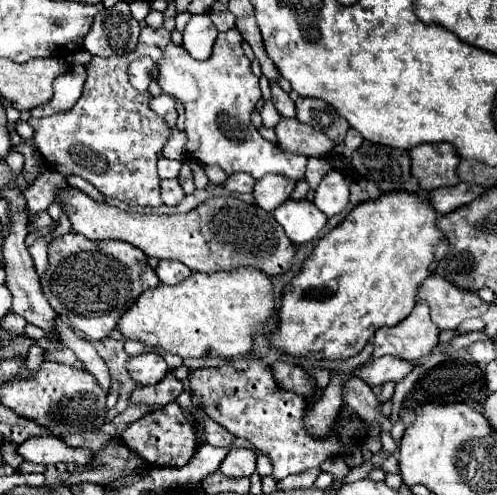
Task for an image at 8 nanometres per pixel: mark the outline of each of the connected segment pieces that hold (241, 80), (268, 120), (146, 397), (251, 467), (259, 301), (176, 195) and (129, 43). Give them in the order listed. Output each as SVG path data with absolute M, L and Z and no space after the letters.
M230 29L218 35L214 53L206 61L196 61L184 47L168 43L160 59L158 85L164 93L174 95L186 111L186 153L190 159L202 165L220 165L228 175L244 171L254 179L266 173L284 173L300 181L304 177L304 155L292 155L266 141L250 121L250 113L260 101L258 77L252 73L250 59L244 55L242 37L238 29Z
M266 101L266 103L264 103L260 115L262 115L262 121L264 121L266 127L276 127L276 123L280 121L280 113L276 111L276 107L274 107L272 101Z
M170 371L160 383L156 385L146 385L146 387L136 387L132 397L130 397L130 403L136 405L136 403L146 403L146 405L160 405L164 407L166 403L170 401L176 401L176 397L180 395L180 391L184 389L182 381Z
M230 449L220 463L220 471L226 477L250 477L256 471L256 455L250 449Z
M252 267L216 273L192 273L178 285L146 289L136 303L120 317L118 331L146 347L158 347L180 357L234 357L252 349L252 331L258 319L274 313L272 281Z
M162 179L160 189L162 189L162 201L166 205L178 205L184 197L184 191L182 191L178 179Z
M122 1L94 17L92 29L84 37L84 49L100 57L130 53L138 43L138 35L140 25L132 17L128 3Z

